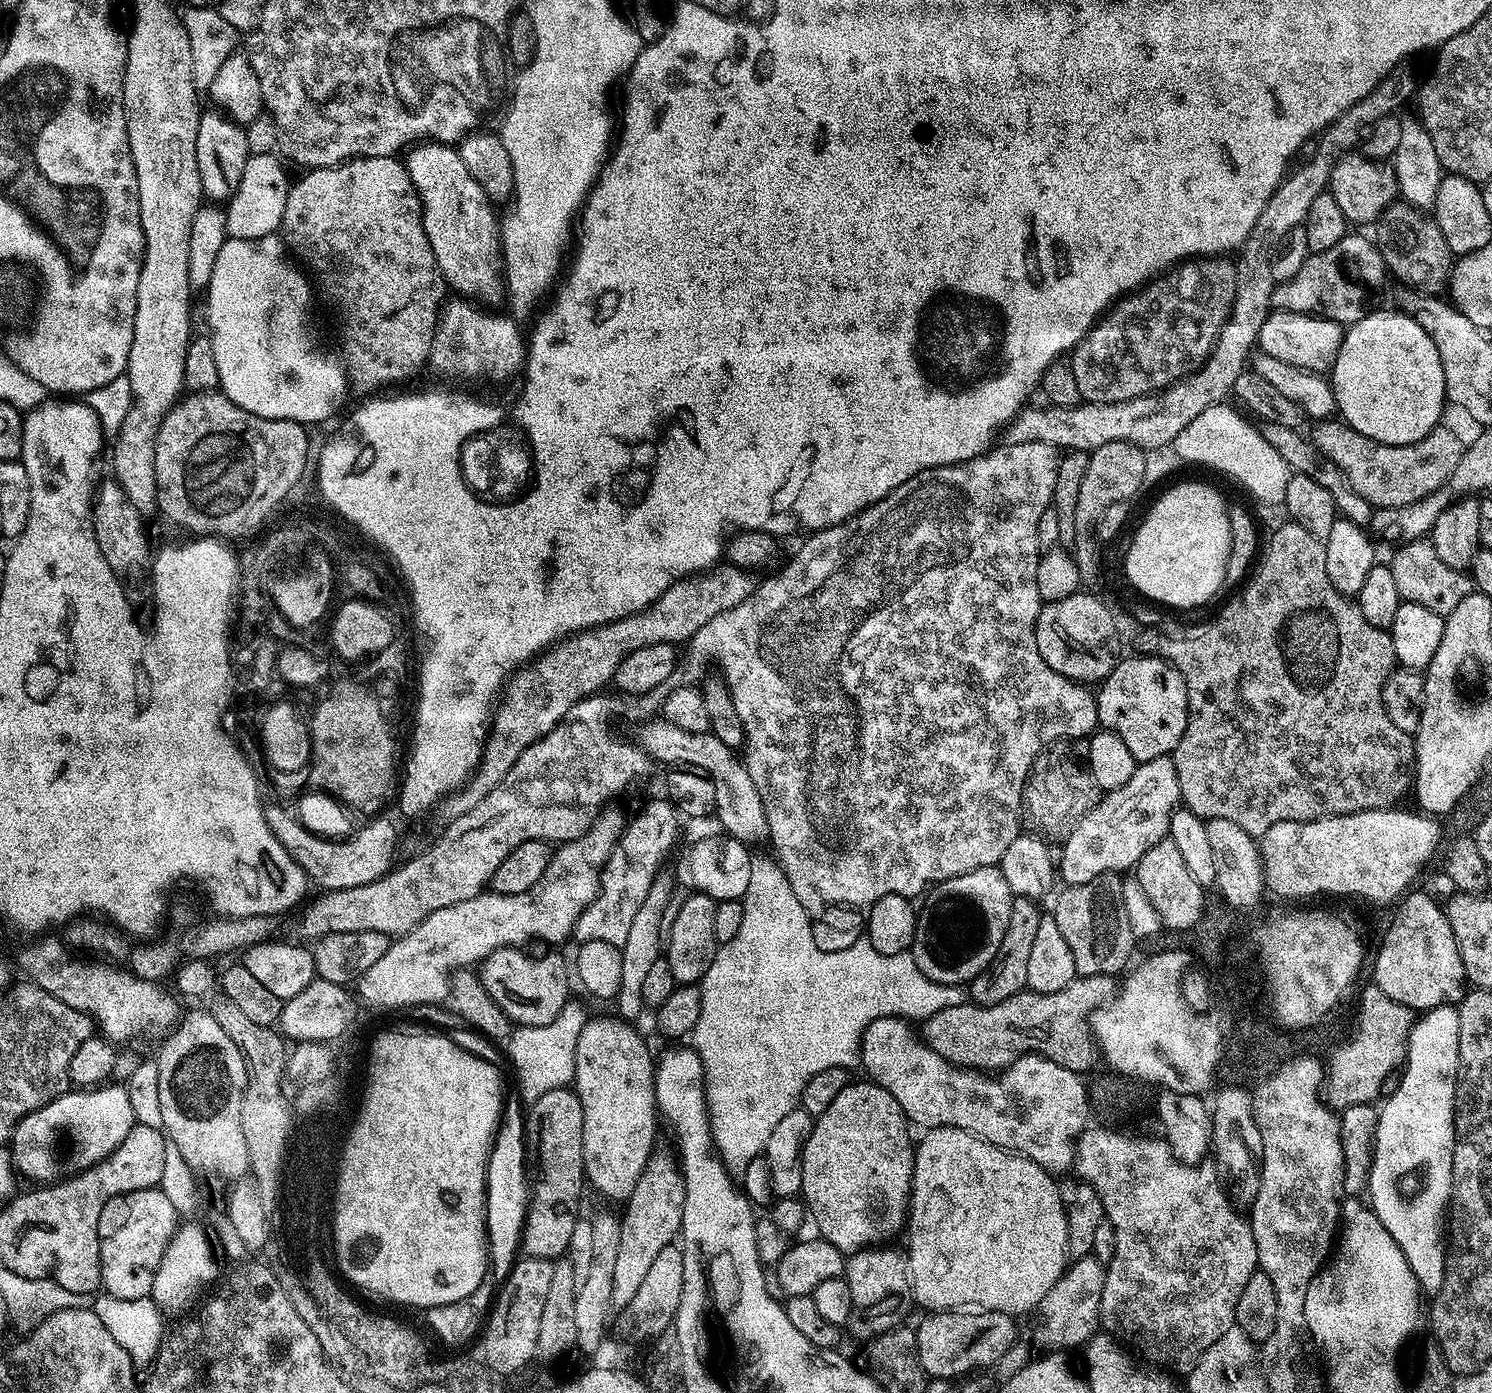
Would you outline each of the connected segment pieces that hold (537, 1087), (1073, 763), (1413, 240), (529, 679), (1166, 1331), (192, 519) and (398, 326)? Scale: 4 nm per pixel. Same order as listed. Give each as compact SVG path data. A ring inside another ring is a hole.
M576 996L569 997L554 1022L546 1026L517 1027L509 1036L506 1047L520 1088L519 1097L526 1104L542 1098L550 1090L565 1088L573 1083L576 1074L577 1044L581 1032L590 1019L585 1004Z
M1057 740L1049 744L1036 755L1032 769L1028 772L1028 780L1024 784L1022 816L1025 821L1033 824L1037 833L1048 836L1067 838L1082 822L1082 818L1095 804L1100 802L1102 789L1094 782L1091 772L1083 763L1072 757L1068 749L1068 740Z
M1397 202L1391 204L1375 225L1374 243L1380 249L1389 273L1402 283L1408 284L1412 290L1427 290L1432 294L1440 294L1449 287L1454 257L1450 246L1446 246L1446 238L1442 238L1442 230L1438 230L1435 219L1428 220L1423 211L1410 204Z
M717 567L711 574L701 578L672 584L651 607L635 616L570 636L553 650L541 655L527 670L521 671L515 677L516 682L509 685L509 692L503 697L504 702L502 700L495 711L479 768L459 794L451 797L455 811L469 812L478 806L478 802L482 802L482 798L486 798L486 794L490 794L490 790L494 790L494 786L498 786L502 778L510 774L510 766L518 762L522 750L550 734L570 706L588 696L603 693L607 689L604 687L615 681L620 663L634 654L634 650L659 644L683 645L696 636L698 630L710 622L710 618L718 618L718 614L726 614L726 610L734 610L734 606L741 604L752 593L754 580L748 577L751 575L743 568L724 567Z
M1089 1126L1085 1128L1080 1139L1076 1142L1074 1172L1080 1175L1079 1179L1083 1183L1089 1184L1095 1190L1098 1198L1102 1198L1105 1217L1114 1225L1114 1234L1116 1235L1116 1254L1115 1258L1107 1261L1106 1264L1102 1302L1100 1303L1100 1323L1103 1331L1117 1338L1128 1336L1129 1342L1133 1344L1131 1347L1137 1353L1140 1351L1149 1360L1149 1362L1147 1361L1149 1365L1159 1366L1161 1369L1169 1368L1169 1370L1164 1369L1169 1373L1187 1374L1191 1372L1192 1365L1201 1356L1208 1353L1210 1346L1220 1342L1222 1334L1226 1334L1226 1330L1230 1330L1235 1325L1238 1298L1242 1298L1242 1290L1246 1287L1246 1282L1250 1282L1250 1274L1258 1271L1258 1250L1254 1242L1249 1217L1245 1213L1243 1216L1235 1208L1237 1205L1230 1199L1229 1193L1222 1183L1221 1173L1211 1159L1205 1158L1199 1164L1183 1164L1178 1158L1174 1158L1170 1146L1162 1138L1156 1138L1152 1141L1131 1140L1130 1137L1123 1136L1120 1132L1111 1132L1108 1128Z
M193 392L185 395L176 401L175 406L166 414L166 418L160 424L160 429L156 435L156 445L154 446L154 470L156 471L156 504L161 508L174 523L180 528L189 528L189 533L199 534L204 538L232 538L228 536L239 536L246 538L248 528L254 524L260 524L273 515L277 504L287 501L292 491L296 488L296 483L304 476L304 471L308 468L308 432L309 429L303 424L293 420L271 420L262 418L258 414L250 414L242 410L223 392Z
M362 156L332 168L305 171L305 176L288 189L286 210L279 226L287 251L313 277L320 279L321 286L336 303L344 323L350 384L355 391L357 388L368 392L364 394L387 389L387 384L406 379L422 364L429 363L436 319L446 300L444 275L426 238L420 195L408 177L407 167L398 161L396 156Z

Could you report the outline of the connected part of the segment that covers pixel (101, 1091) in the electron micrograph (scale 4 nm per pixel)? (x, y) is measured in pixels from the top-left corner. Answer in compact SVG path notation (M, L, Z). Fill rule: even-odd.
M112 1083L63 1092L50 1103L21 1116L10 1141L15 1171L19 1175L21 1172L32 1182L36 1181L36 1172L56 1180L56 1152L52 1152L52 1148L56 1148L56 1132L64 1132L64 1128L68 1128L68 1132L72 1132L72 1140L76 1140L76 1152L72 1152L72 1168L84 1172L105 1160L137 1124L127 1087L120 1085L119 1088Z

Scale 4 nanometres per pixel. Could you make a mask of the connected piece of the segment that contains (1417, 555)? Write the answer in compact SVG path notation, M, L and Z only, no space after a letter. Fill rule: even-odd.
M1412 538L1404 544L1390 559L1390 567L1394 574L1394 582L1398 585L1401 601L1418 602L1418 606L1426 606L1426 610L1434 610L1438 615L1447 617L1474 590L1472 577L1467 571L1448 566L1438 558L1438 550L1434 550L1431 539Z

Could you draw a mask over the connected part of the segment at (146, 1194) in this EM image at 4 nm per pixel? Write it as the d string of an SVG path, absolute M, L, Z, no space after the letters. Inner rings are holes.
M158 1186L139 1188L126 1197L128 1213L124 1221L100 1241L103 1291L116 1299L146 1299L152 1295L154 1278L182 1219Z

